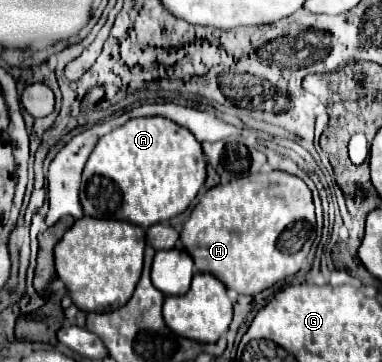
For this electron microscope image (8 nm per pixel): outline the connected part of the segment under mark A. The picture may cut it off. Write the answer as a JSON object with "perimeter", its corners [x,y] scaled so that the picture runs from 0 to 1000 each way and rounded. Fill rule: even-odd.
{"perimeter":[[[359,323],[259,384],[243,423],[233,428],[233,445],[223,450],[207,550],[228,599],[312,605],[390,633],[406,616],[474,594],[531,517],[537,489],[542,478],[526,395],[484,351],[432,323]]]}

